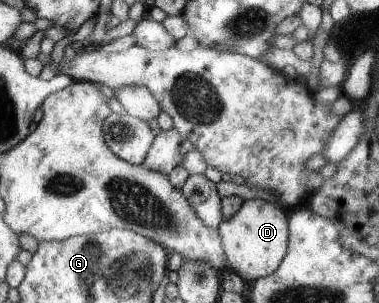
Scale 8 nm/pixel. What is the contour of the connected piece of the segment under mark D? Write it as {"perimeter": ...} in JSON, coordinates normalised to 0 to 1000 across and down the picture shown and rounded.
{"perimeter":[[[689,657],[644,660],[625,703],[578,739],[604,881],[649,927],[720,904],[763,835],[763,706],[726,670]]]}

